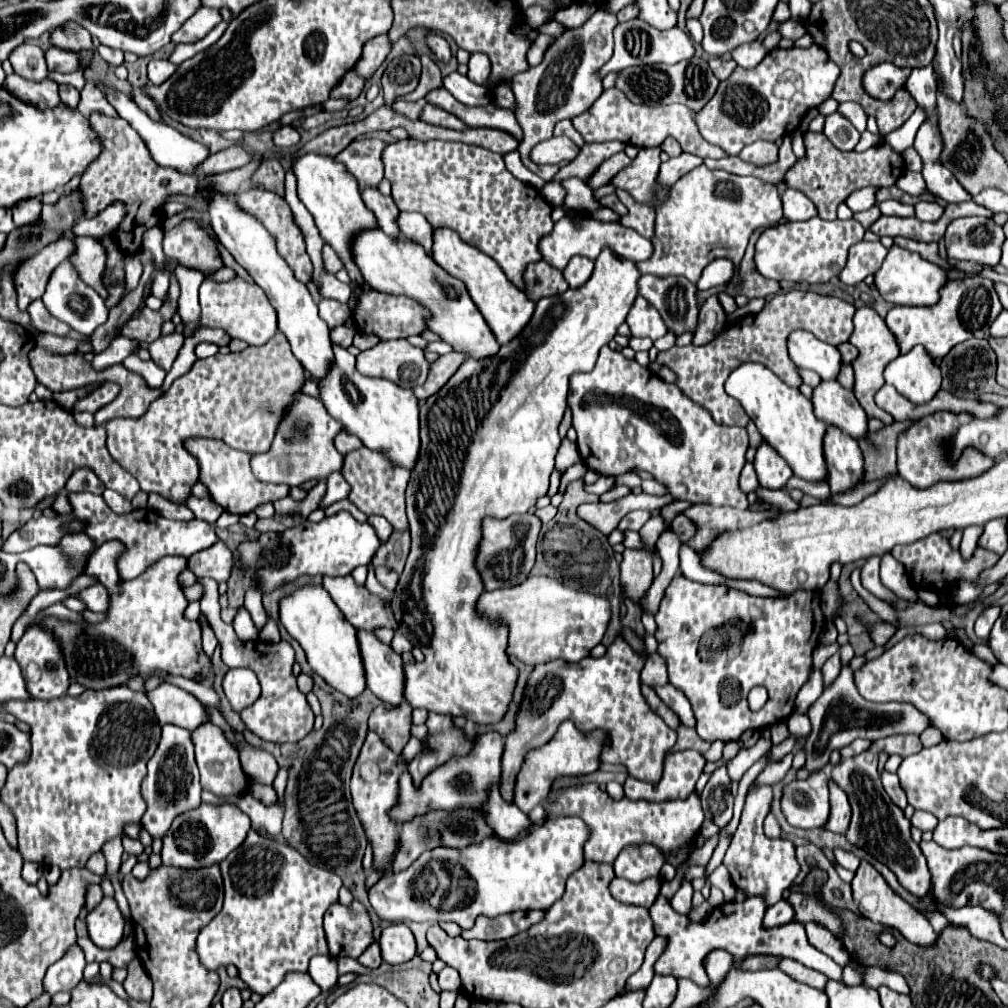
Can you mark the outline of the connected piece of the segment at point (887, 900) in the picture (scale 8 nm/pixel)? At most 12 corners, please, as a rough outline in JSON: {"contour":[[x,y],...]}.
{"contour":[[868,863],[852,879],[858,911],[916,945],[938,935]]}

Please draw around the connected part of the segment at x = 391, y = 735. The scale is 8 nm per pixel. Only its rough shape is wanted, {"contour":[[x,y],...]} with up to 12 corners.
{"contour":[[376,707],[368,727],[396,753],[410,739],[412,707]]}

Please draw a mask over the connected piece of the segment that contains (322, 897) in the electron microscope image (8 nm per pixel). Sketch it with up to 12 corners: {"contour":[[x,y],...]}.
{"contour":[[250,829],[220,863],[206,969],[268,995],[328,955],[336,873]]}

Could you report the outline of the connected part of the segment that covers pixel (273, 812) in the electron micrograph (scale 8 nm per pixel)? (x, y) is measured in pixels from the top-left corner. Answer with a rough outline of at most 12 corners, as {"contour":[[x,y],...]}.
{"contour":[[202,793],[204,803],[232,803],[250,817],[254,829],[280,835],[282,807],[266,807],[248,793],[216,797]]}

